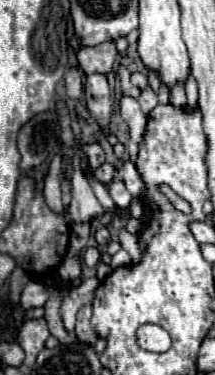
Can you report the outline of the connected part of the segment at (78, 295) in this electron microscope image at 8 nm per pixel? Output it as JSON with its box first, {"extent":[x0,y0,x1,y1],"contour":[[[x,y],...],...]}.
{"extent":[60,278,98,334],"contour":[[[90,278],[90,280],[84,280],[80,286],[74,286],[70,288],[70,292],[64,296],[62,300],[62,308],[60,308],[60,314],[62,314],[62,320],[64,320],[64,328],[74,334],[74,322],[76,322],[76,312],[80,306],[84,304],[92,304],[94,300],[94,290],[98,288],[98,278]]]}

